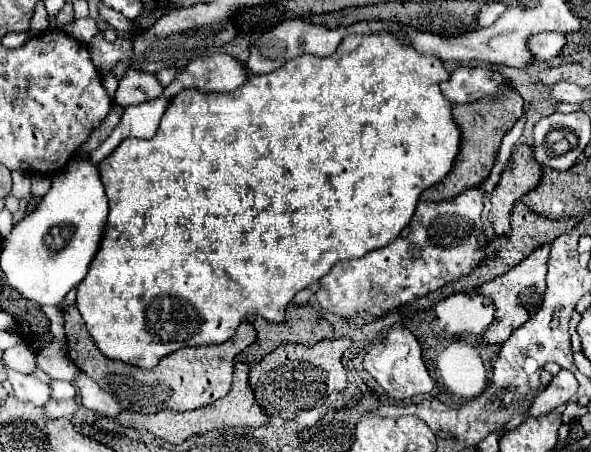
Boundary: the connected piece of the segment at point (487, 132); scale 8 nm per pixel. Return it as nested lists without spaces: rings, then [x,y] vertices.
[[[511,90],[511,94],[507,94],[507,98],[503,98],[503,102],[491,102],[491,98],[483,98],[479,102],[471,102],[471,104],[455,104],[453,118],[463,132],[459,158],[455,160],[455,166],[447,174],[447,178],[441,184],[425,190],[421,194],[421,200],[443,202],[443,200],[451,200],[451,198],[459,196],[461,192],[465,192],[469,188],[479,186],[491,174],[491,168],[493,168],[493,162],[499,152],[503,136],[513,128],[513,124],[521,116],[523,116],[523,98],[519,96],[517,90]]]

